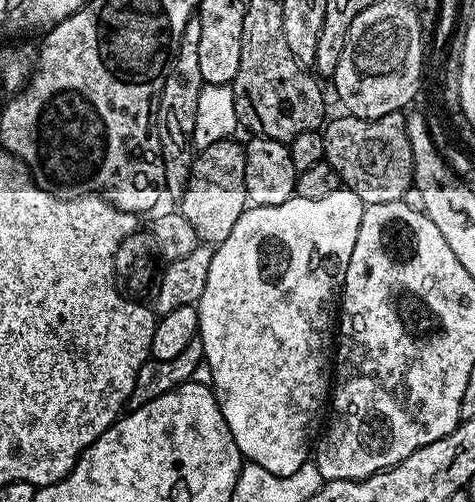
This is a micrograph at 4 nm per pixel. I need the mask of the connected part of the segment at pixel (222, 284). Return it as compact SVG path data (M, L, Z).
M345 187L331 188L330 192L325 193L318 201L295 195L279 205L247 207L240 216L233 218L231 225L234 226L231 227L230 234L223 239L222 246L218 250L215 248L210 254L208 279L204 283L201 297L197 298L196 308L198 337L202 342L204 364L212 371L214 398L218 401L220 411L228 423L228 431L232 431L232 439L236 439L236 447L243 458L251 465L264 467L264 471L272 471L272 475L277 477L287 477L300 471L302 464L312 457L314 428L318 425L322 408L325 405L327 408L328 398L332 393L332 342L336 337L336 302L339 300L342 285L346 282L348 263L352 259L352 247L356 247L356 235L360 231L363 208L360 195Z

